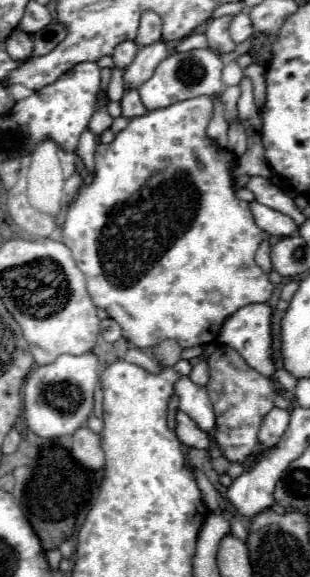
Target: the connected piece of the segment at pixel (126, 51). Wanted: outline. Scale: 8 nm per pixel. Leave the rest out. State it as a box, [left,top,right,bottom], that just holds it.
[113,40,139,68]

